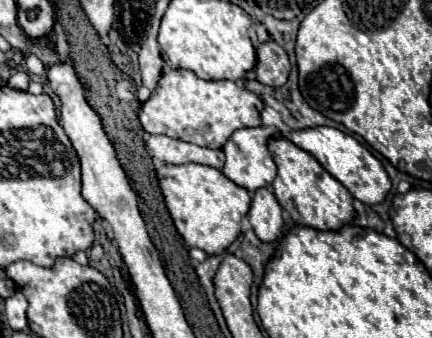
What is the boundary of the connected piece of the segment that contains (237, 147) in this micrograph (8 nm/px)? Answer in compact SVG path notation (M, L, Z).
M254 127L254 129L234 131L232 137L224 145L226 163L224 163L222 173L228 179L232 179L236 185L248 189L250 193L254 193L256 189L262 189L262 187L270 187L270 183L276 177L276 163L268 151L268 141L278 139L278 137L284 137L284 135L276 127Z

